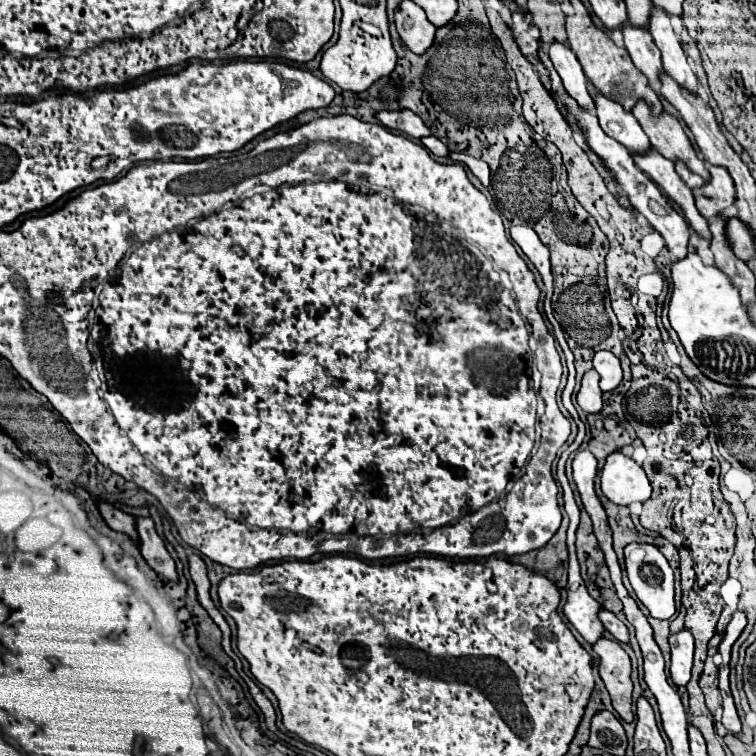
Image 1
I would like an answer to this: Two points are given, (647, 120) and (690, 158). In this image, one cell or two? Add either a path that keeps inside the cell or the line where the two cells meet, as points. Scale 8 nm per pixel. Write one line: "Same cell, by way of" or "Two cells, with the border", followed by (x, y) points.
Same cell, by way of (668, 135)

